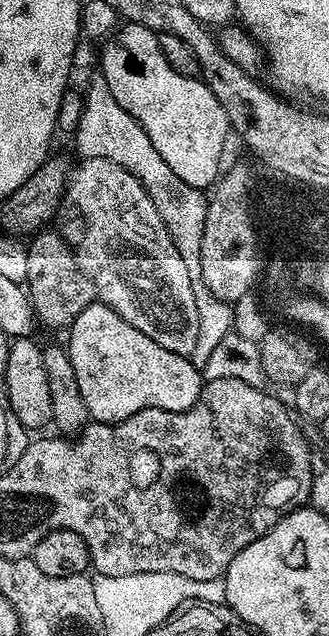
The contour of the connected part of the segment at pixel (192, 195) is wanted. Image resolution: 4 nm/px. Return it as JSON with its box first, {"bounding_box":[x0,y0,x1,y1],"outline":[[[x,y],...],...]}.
{"bounding_box":[77,73,233,365],"outline":[[[100,73],[94,74],[85,91],[85,112],[77,123],[77,147],[85,151],[85,159],[110,159],[115,161],[115,165],[127,169],[155,201],[155,209],[159,209],[159,215],[163,217],[175,241],[175,249],[179,250],[179,255],[186,262],[191,289],[195,289],[195,305],[199,308],[199,341],[195,359],[198,364],[204,365],[219,341],[233,331],[233,307],[219,301],[219,297],[215,297],[215,293],[203,285],[203,228],[209,208],[206,192],[200,187],[187,185],[177,171],[165,164],[163,157],[159,157],[159,149],[151,145],[151,137],[147,137],[143,125],[139,125],[139,121],[135,121],[135,117],[131,117],[131,113],[127,113],[127,109],[123,109],[115,97],[111,97],[111,89],[107,89],[107,81]]]}

